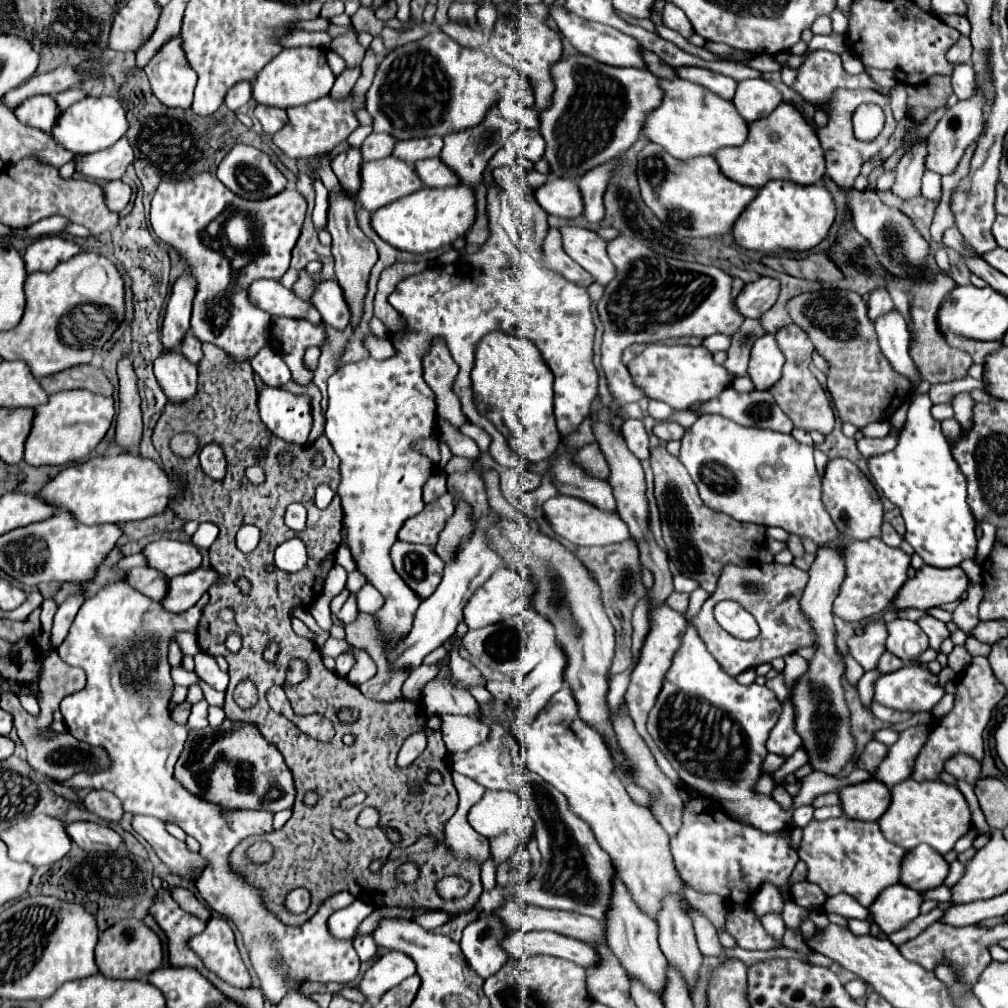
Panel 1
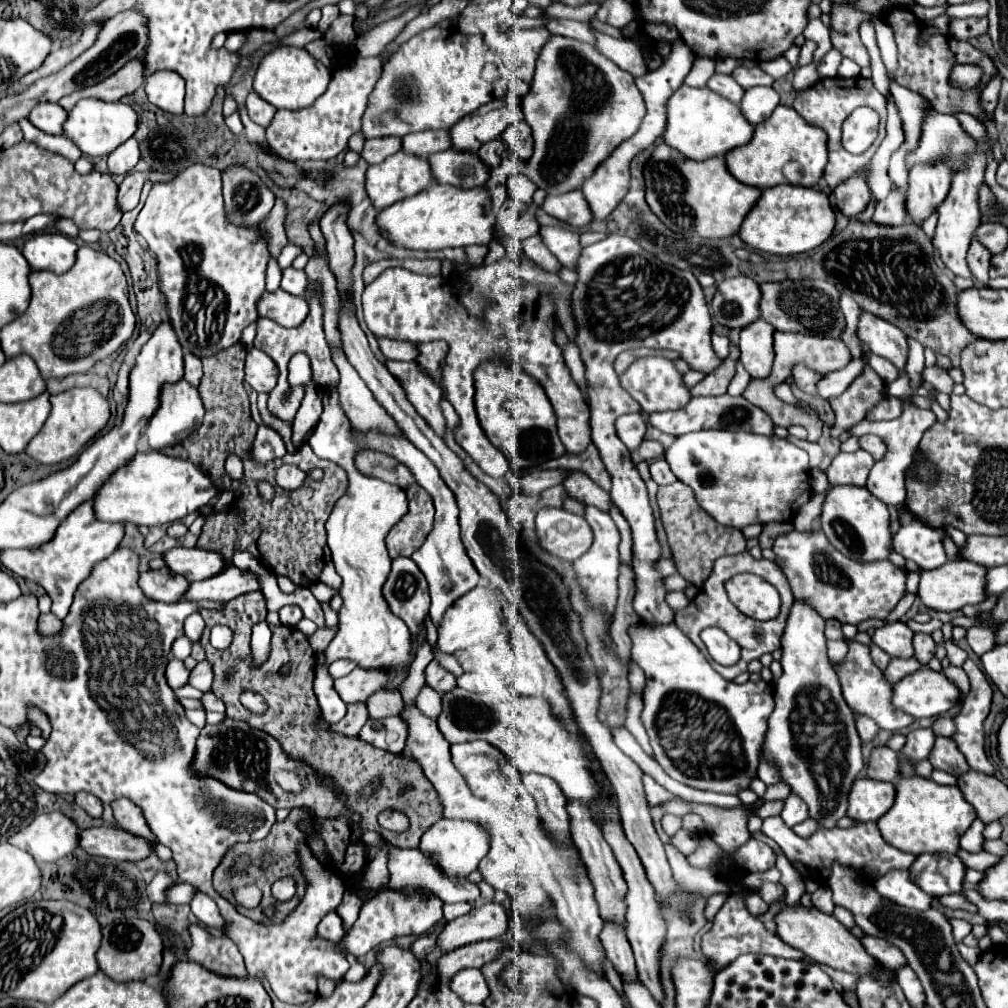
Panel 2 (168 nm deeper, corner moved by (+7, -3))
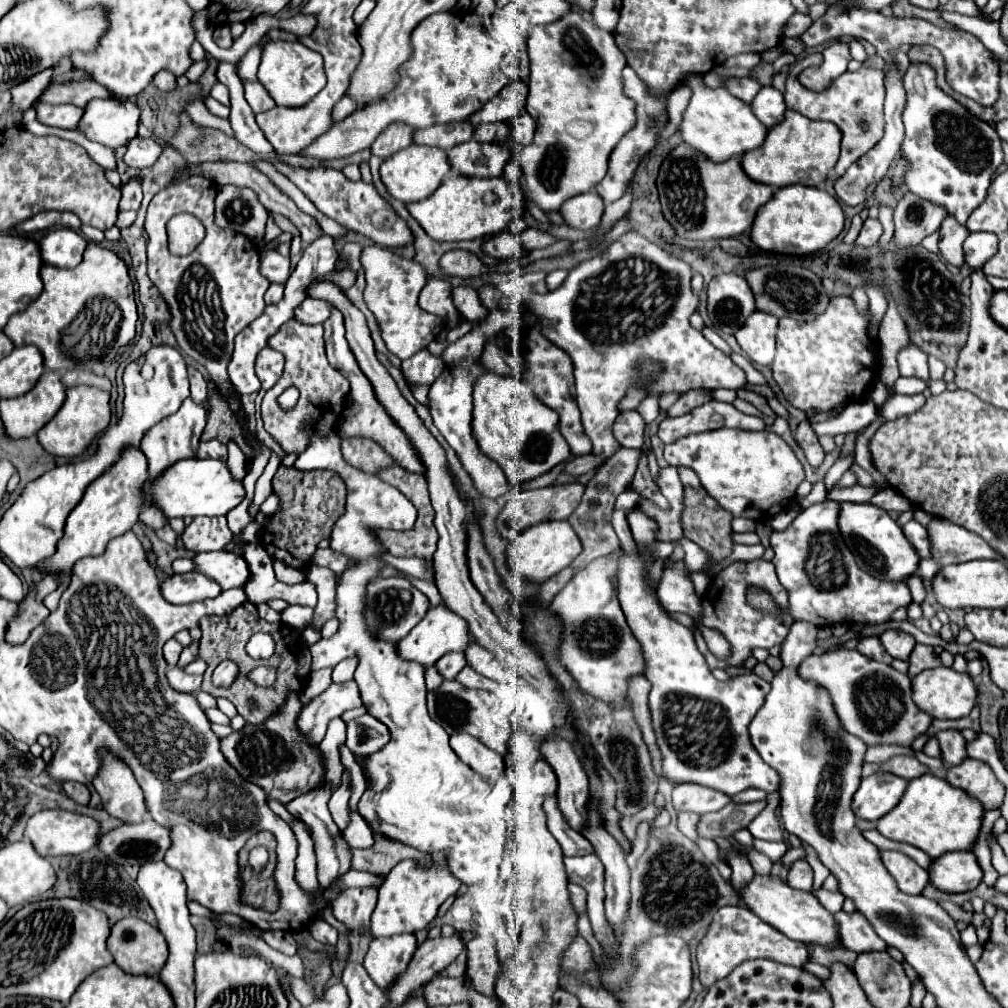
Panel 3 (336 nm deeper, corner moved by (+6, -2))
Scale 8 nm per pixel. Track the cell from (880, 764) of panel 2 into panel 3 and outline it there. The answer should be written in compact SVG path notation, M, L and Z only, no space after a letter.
M893 756L881 764L881 770L891 772L895 776L901 776L905 780L913 780L913 778L927 772L927 768L913 756Z

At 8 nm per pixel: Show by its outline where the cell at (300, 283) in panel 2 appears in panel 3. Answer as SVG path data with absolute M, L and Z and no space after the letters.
M261 250L261 272L269 282L285 284L291 276L289 258L281 256L279 252L263 252Z

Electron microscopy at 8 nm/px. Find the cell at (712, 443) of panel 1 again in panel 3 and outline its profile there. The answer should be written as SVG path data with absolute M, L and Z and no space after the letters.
M721 428L715 432L687 434L665 446L665 460L671 466L691 468L707 494L715 498L721 508L733 516L753 520L761 520L761 514L779 514L795 500L795 490L805 480L803 464L795 452L771 430L751 432Z

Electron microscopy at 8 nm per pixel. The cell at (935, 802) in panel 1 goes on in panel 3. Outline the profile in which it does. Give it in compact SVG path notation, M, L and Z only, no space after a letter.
M927 772L909 782L901 802L883 818L877 820L877 830L891 840L911 844L933 860L945 852L953 850L971 850L981 828L983 820L983 806L967 796L961 788L951 786L945 778L937 778L935 774Z

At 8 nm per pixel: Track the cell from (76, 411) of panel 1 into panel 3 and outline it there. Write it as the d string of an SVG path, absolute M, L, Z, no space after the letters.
M75 386L67 390L67 398L59 412L37 432L39 444L51 456L81 456L85 448L109 426L111 408L109 408L109 392L103 392L93 386Z

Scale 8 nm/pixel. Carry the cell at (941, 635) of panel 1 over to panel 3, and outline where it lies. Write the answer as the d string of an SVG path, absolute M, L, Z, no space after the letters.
M915 644L913 652L909 656L909 676L915 676L915 672L927 670L927 668L937 668L937 666L941 666L941 660L935 654L933 646Z

